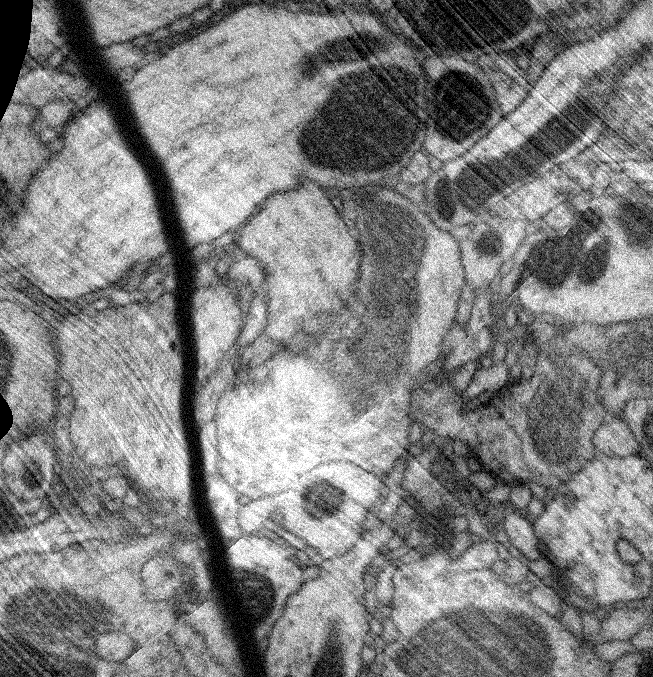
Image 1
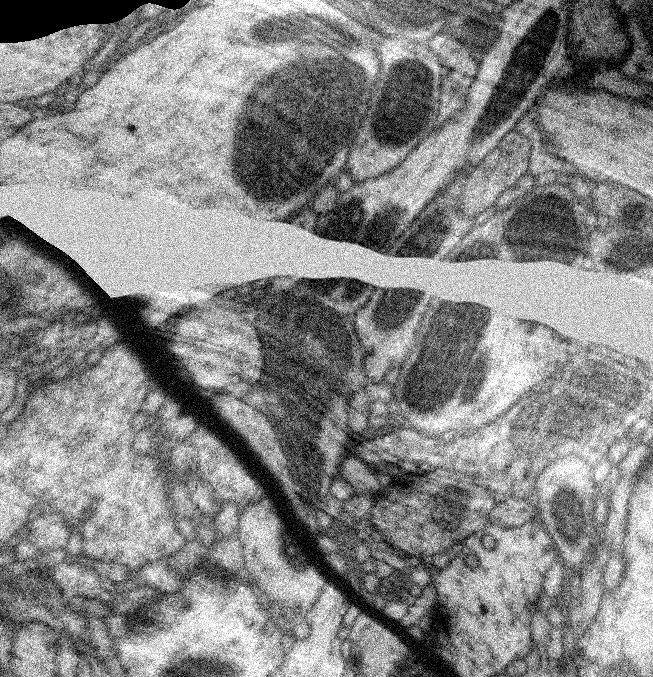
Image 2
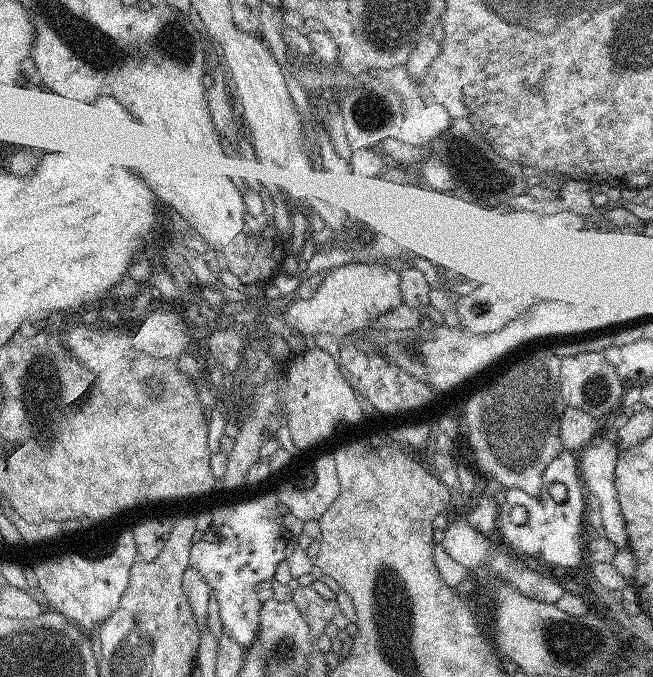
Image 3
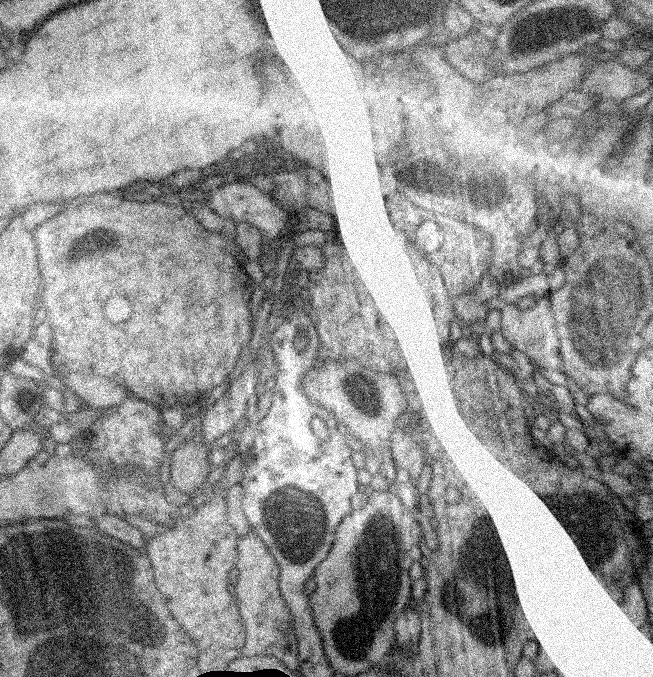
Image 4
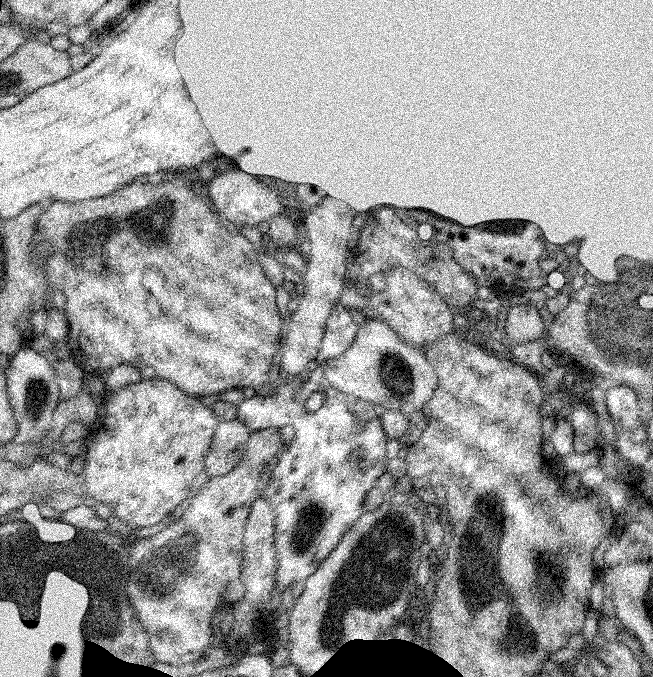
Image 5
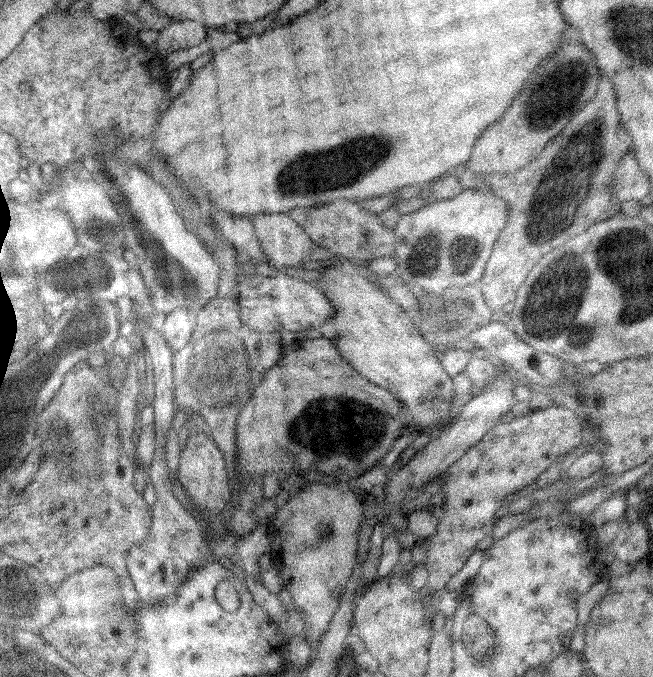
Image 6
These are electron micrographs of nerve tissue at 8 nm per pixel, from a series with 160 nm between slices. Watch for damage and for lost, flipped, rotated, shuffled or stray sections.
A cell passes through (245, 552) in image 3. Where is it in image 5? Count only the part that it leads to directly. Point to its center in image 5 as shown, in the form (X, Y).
(325, 477)

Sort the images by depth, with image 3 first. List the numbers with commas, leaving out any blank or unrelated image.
3, 5, 4, 1, 2, 6

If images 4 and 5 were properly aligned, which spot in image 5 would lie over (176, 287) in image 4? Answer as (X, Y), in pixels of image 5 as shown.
(199, 287)

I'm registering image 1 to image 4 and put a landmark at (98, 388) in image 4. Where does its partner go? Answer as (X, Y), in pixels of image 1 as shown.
(101, 483)

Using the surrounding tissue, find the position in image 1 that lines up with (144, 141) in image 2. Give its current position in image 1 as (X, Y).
(253, 103)

